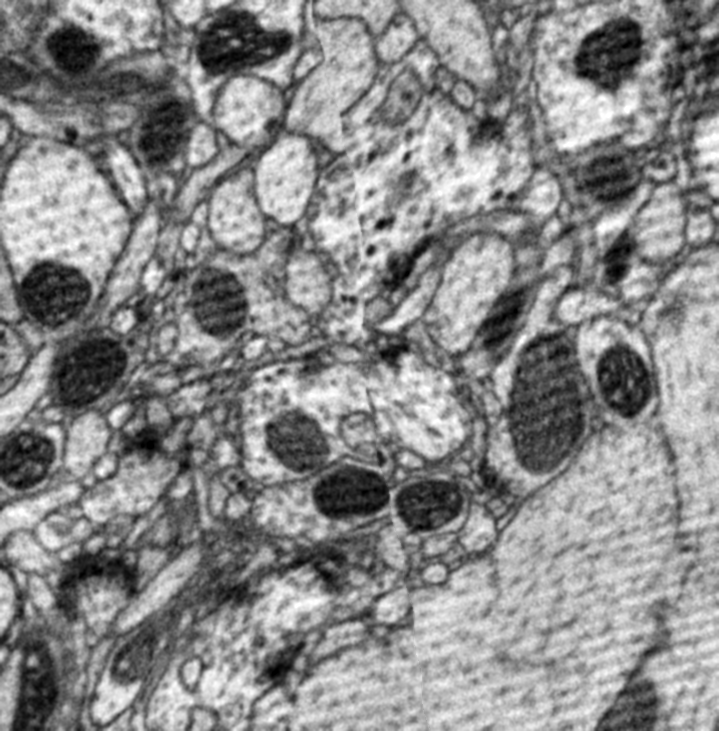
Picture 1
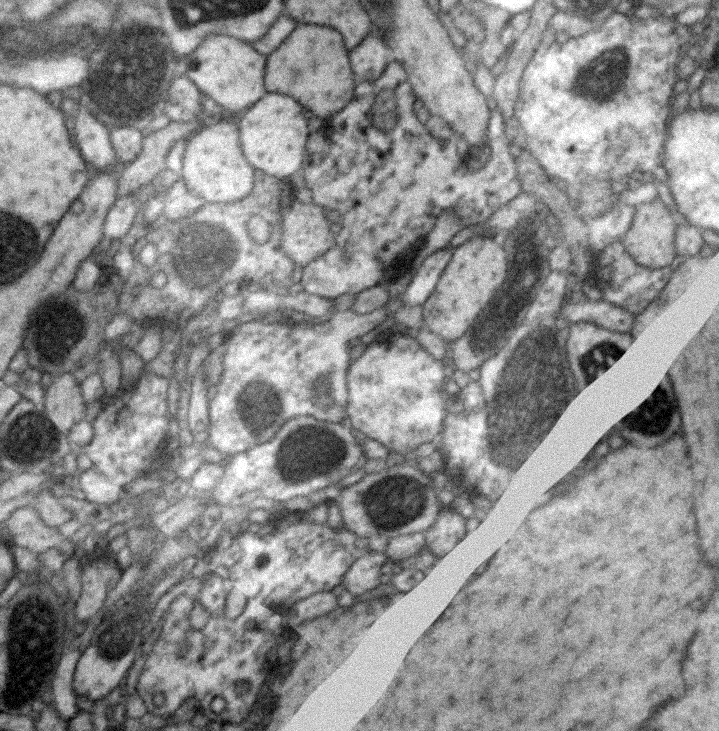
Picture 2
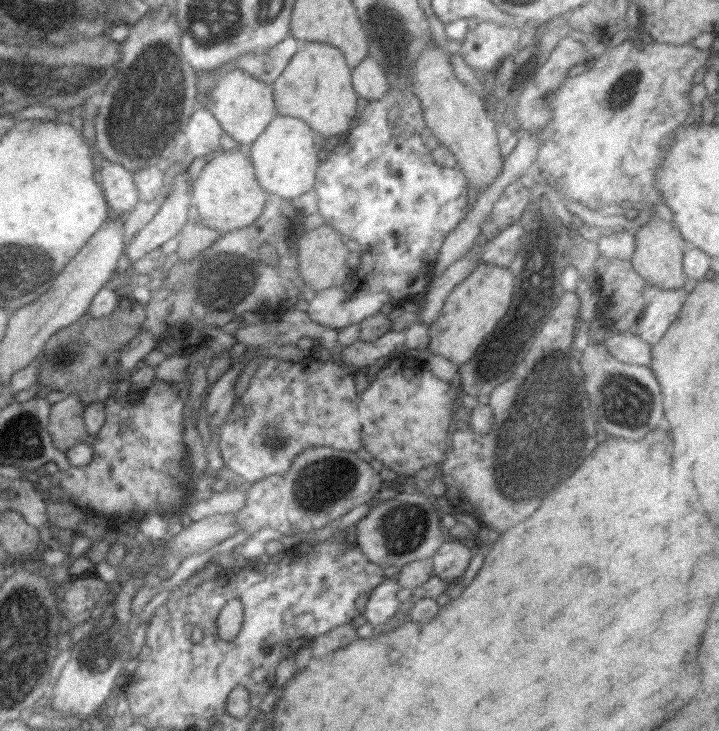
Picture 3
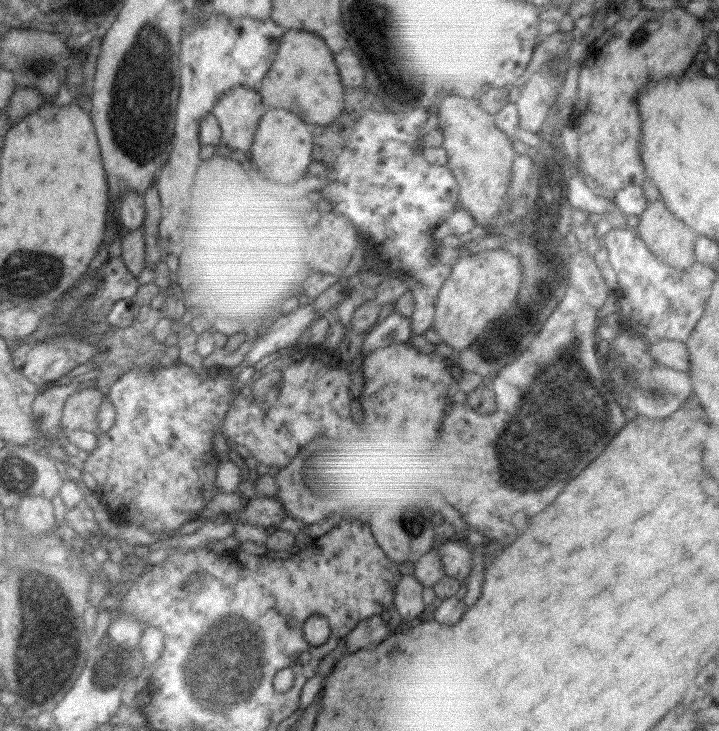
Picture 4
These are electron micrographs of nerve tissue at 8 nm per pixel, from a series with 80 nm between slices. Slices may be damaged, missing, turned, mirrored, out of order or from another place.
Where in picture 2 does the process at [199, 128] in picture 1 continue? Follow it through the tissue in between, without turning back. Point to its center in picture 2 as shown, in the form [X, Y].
[185, 103]

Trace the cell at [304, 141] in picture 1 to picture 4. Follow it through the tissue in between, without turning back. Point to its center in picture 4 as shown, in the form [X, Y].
[283, 148]

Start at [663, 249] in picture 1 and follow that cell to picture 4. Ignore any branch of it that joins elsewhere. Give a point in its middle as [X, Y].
[670, 239]

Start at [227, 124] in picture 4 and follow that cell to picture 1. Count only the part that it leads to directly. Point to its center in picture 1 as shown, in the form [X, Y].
[253, 115]

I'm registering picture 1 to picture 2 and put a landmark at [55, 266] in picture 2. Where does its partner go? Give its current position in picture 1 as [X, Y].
[103, 312]

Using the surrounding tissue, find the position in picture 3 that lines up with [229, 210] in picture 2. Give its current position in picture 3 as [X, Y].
[240, 238]

